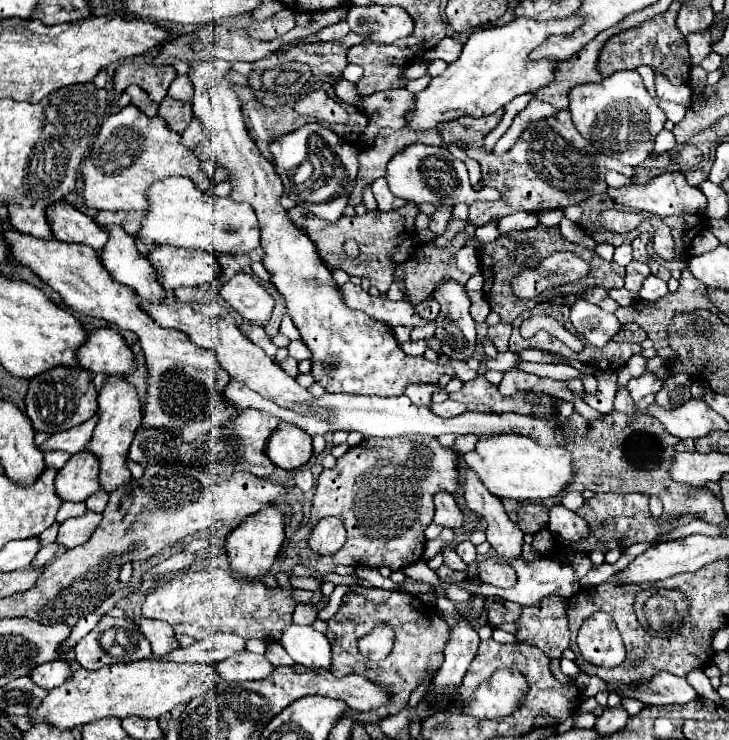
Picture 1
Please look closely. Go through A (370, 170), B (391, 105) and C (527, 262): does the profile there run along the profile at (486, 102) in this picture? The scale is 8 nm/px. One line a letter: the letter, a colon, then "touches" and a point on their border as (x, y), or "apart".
A: touches (420, 129)
B: touches (412, 111)
C: apart

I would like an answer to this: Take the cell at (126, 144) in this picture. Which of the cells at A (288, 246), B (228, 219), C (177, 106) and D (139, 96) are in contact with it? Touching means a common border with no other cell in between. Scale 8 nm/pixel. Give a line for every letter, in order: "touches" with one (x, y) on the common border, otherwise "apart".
A: touches (223, 168)
B: touches (168, 177)
C: touches (168, 125)
D: touches (142, 111)

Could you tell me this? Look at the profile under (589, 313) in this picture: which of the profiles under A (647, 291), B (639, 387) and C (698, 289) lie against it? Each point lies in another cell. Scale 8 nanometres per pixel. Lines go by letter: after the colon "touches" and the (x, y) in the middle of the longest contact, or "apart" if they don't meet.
A: apart
B: apart
C: touches (618, 318)

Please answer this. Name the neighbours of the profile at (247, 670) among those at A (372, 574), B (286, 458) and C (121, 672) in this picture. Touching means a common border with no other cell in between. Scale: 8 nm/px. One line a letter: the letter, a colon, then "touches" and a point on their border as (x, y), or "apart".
A: apart
B: apart
C: touches (216, 671)

